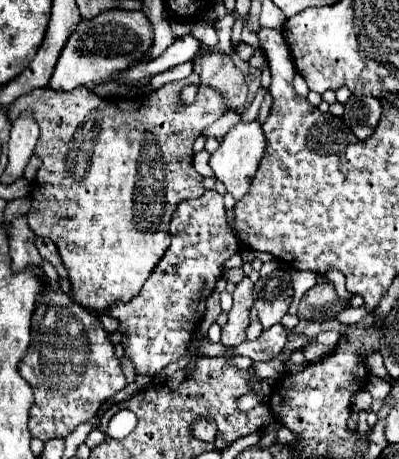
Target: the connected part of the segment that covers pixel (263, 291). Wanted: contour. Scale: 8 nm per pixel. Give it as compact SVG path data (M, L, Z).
M284 269L272 271L254 283L254 309L264 329L280 323L292 301L292 281Z

